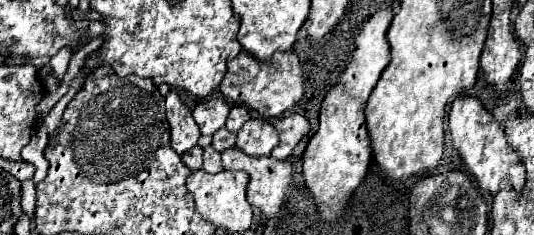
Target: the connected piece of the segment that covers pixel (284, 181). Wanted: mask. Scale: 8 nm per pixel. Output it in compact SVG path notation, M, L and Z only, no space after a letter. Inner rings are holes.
M239 149L221 153L223 169L245 169L249 173L249 203L267 217L281 211L287 187L291 185L291 163L273 157L249 157Z

